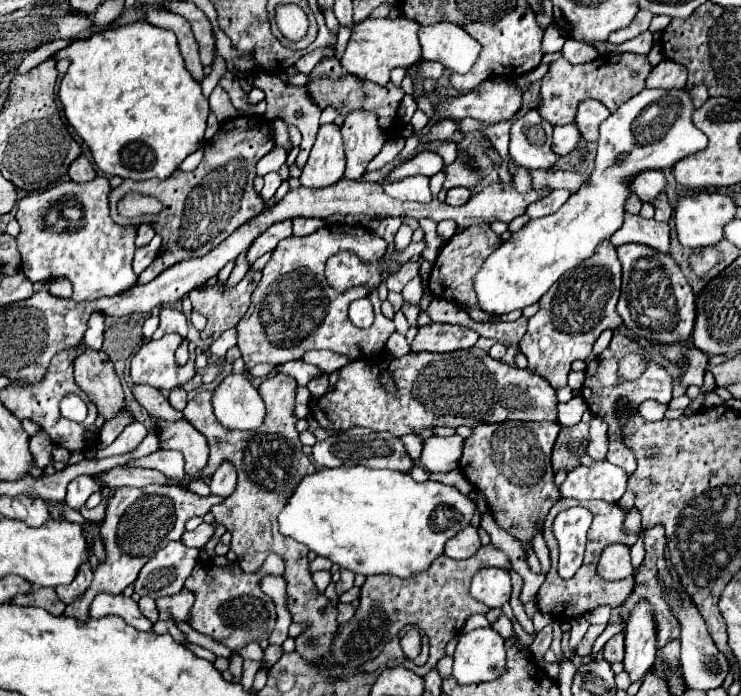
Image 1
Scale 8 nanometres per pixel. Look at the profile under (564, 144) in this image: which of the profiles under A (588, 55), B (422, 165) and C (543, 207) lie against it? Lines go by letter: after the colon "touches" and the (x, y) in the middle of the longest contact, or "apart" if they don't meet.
A: apart
B: apart
C: apart

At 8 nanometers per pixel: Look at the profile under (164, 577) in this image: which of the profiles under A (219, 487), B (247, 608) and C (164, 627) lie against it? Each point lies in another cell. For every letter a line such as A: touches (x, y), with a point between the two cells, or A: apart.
A: apart
B: touches (190, 572)
C: apart

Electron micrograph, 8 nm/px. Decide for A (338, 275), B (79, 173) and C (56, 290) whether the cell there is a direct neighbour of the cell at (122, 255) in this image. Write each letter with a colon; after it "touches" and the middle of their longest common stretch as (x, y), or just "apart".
A: apart
B: touches (81, 181)
C: touches (68, 281)

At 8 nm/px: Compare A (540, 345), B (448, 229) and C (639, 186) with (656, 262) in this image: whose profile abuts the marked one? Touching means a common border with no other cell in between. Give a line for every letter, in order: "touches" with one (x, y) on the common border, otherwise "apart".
A: touches (620, 286)
B: apart
C: apart

